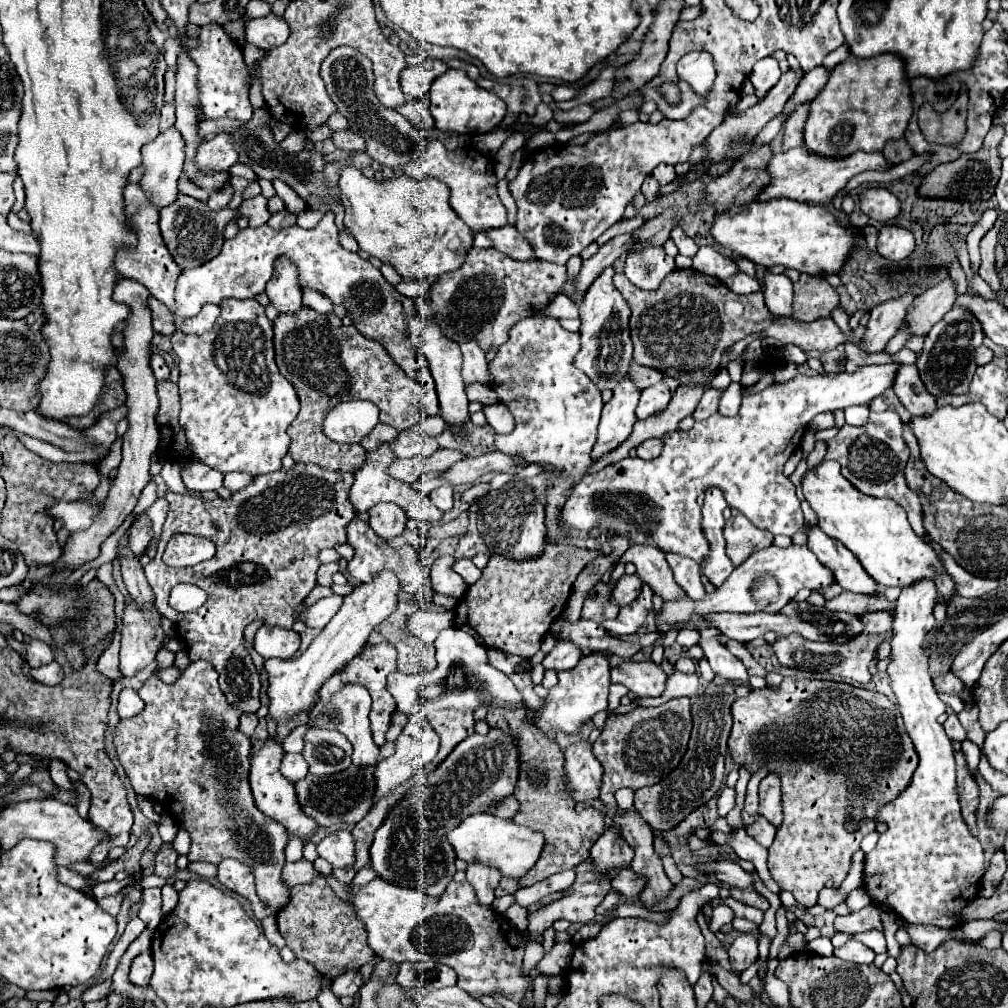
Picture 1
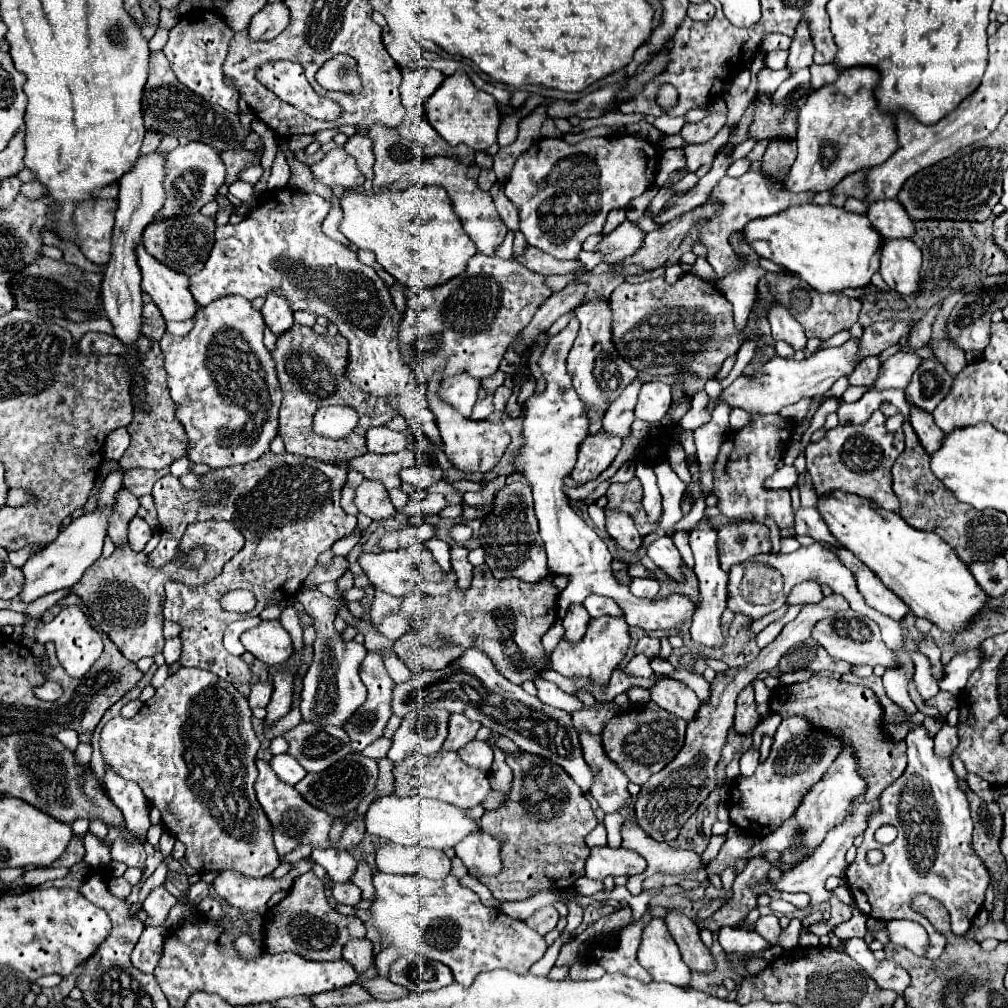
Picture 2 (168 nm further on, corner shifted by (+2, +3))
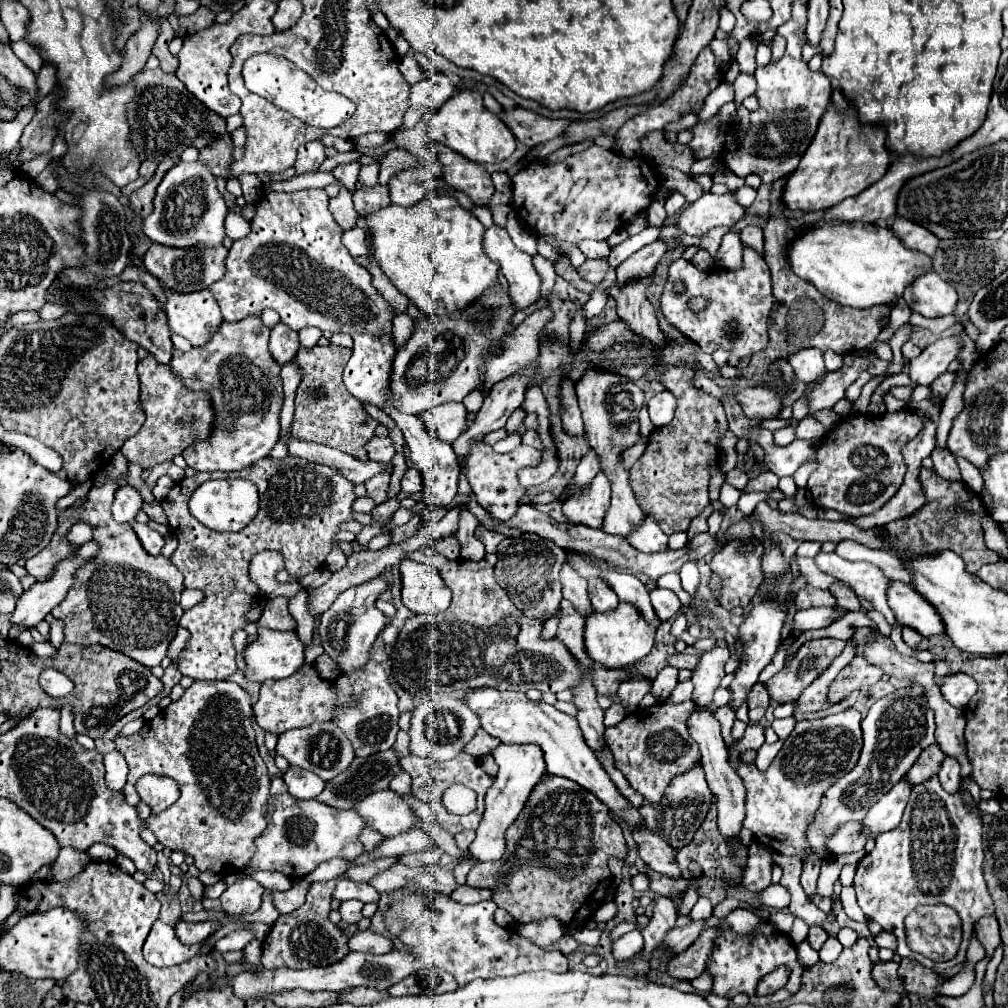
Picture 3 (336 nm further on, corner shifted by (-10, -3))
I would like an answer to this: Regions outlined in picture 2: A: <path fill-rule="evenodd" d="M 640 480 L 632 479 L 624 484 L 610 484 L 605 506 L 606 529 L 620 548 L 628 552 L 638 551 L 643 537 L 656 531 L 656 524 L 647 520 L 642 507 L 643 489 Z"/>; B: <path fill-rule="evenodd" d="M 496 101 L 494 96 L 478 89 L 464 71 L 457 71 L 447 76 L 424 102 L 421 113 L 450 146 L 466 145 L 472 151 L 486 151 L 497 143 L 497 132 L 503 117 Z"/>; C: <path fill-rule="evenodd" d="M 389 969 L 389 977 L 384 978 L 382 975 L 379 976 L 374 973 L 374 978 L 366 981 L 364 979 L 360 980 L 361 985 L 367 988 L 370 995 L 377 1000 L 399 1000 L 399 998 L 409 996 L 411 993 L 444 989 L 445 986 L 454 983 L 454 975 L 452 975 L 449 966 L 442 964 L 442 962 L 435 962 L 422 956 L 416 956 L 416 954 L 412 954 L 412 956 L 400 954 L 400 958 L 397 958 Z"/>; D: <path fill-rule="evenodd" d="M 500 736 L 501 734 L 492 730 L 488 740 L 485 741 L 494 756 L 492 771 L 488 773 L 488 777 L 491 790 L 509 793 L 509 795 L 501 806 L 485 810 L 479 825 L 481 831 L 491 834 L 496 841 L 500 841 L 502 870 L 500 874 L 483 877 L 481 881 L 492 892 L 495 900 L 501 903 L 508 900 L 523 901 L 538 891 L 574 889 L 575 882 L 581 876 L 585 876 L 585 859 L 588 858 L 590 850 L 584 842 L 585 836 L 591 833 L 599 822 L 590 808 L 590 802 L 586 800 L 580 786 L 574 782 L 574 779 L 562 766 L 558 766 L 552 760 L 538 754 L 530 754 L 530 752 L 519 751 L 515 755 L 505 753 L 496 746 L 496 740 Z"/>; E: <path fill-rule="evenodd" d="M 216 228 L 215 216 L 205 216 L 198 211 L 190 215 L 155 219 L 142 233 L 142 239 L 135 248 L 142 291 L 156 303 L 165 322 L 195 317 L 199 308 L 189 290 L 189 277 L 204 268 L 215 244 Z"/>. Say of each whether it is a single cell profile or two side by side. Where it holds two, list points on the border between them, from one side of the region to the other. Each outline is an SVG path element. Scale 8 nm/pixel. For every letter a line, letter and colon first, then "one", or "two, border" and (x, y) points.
A: two, border (605, 509), (626, 513), (642, 537)
B: one
C: two, border (388, 978), (399, 985), (403, 985), (411, 992)
D: two, border (505, 753), (504, 761), (512, 773), (509, 792)
E: two, border (141, 241), (149, 253), (165, 265), (176, 269), (188, 277)

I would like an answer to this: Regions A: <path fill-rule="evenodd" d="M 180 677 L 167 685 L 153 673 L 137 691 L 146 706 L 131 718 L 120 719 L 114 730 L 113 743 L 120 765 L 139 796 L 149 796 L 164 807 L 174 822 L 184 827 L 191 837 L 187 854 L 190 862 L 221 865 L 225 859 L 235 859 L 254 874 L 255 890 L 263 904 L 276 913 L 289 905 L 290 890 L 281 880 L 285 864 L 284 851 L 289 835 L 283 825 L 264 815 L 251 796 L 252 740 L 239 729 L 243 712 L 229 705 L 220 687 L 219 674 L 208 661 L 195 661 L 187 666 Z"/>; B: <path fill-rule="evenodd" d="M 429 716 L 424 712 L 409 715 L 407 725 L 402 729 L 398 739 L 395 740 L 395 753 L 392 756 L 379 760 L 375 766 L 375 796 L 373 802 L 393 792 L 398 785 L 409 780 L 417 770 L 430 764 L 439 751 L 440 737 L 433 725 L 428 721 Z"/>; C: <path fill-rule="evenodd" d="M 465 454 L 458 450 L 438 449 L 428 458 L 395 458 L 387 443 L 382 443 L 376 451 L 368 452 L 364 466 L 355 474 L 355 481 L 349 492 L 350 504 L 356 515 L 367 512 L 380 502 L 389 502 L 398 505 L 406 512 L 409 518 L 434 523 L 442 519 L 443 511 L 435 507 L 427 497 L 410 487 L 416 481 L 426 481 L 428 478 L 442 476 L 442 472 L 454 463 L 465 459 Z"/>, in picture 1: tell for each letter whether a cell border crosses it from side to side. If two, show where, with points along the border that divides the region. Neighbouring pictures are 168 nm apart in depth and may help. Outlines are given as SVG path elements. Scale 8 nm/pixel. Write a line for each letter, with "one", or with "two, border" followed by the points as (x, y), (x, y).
A: one
B: one
C: two, border (395, 458), (387, 466), (386, 470), (398, 480), (409, 484)

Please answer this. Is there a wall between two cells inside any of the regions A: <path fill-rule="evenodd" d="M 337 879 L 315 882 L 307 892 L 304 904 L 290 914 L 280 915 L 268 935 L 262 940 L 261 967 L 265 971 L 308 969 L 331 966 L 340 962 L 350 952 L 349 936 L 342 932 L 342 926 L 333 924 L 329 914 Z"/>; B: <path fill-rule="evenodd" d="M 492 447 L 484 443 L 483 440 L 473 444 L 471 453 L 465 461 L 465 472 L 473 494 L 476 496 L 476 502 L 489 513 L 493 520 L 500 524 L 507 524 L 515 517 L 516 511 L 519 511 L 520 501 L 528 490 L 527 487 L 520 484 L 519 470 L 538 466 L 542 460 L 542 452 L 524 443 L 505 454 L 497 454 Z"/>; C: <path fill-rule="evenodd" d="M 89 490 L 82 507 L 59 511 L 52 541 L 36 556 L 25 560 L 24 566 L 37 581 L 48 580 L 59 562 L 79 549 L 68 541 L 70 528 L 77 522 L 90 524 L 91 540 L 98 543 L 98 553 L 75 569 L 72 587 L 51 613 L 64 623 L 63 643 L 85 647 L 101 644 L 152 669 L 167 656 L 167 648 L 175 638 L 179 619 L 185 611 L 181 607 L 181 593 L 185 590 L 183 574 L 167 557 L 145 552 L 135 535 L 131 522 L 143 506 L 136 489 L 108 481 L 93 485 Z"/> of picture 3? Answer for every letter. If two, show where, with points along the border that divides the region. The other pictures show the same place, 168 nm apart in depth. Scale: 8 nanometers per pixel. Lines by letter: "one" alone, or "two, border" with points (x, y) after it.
A: one
B: one
C: two, border (118, 486), (110, 506), (111, 516), (118, 522), (130, 523)

